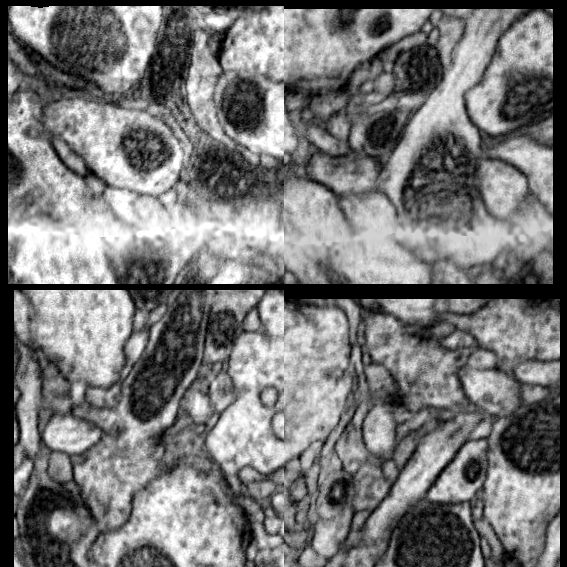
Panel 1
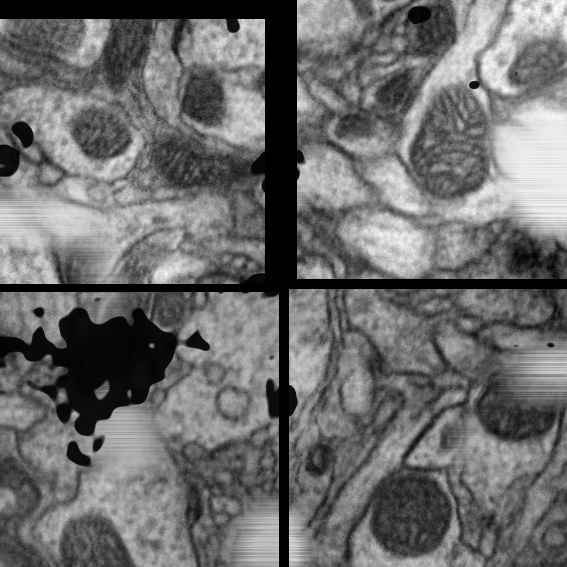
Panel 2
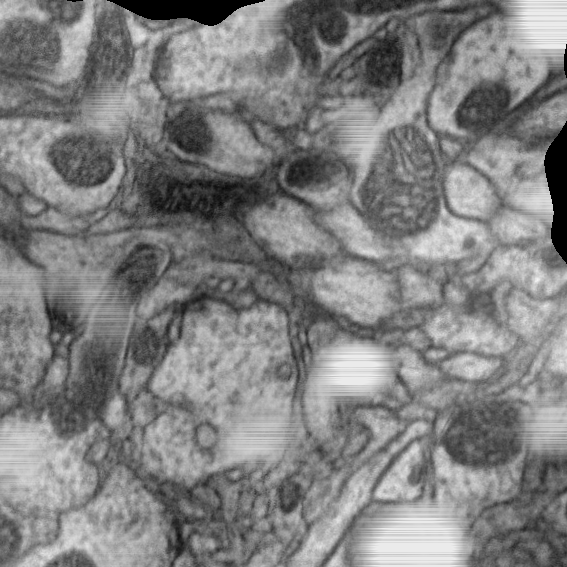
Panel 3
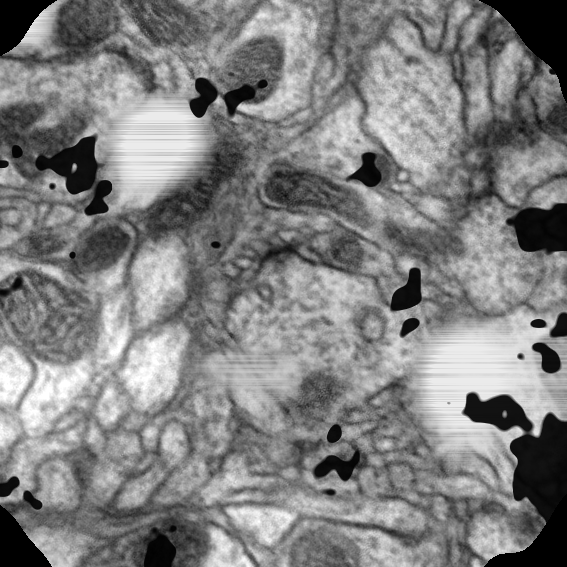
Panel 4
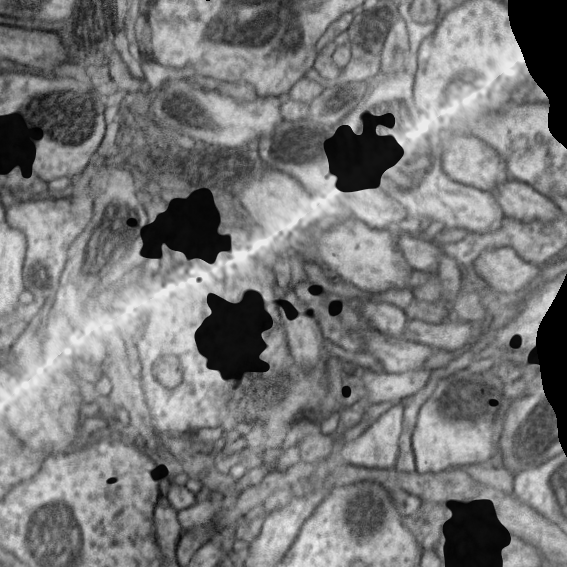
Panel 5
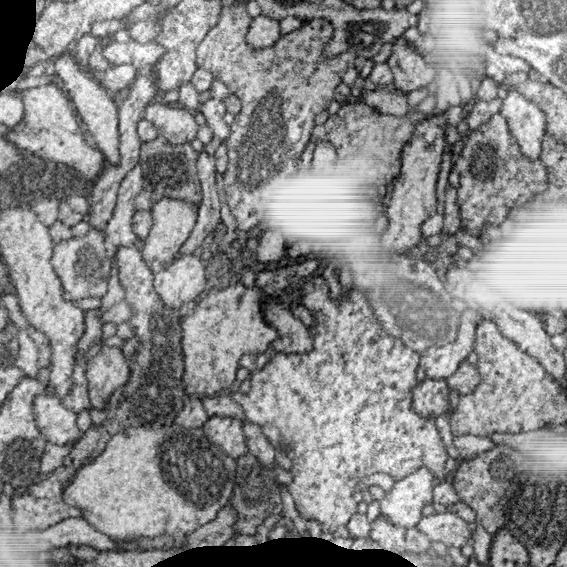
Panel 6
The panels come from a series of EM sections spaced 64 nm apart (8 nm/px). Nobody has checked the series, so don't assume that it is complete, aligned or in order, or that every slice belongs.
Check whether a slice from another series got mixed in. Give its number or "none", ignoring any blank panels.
6

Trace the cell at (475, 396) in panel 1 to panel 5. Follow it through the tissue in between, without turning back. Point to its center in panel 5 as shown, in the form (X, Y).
(390, 320)

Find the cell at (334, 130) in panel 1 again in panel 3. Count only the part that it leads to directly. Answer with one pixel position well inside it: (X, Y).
(303, 141)

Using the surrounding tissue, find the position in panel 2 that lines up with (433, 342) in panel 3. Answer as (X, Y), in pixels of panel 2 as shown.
(470, 311)

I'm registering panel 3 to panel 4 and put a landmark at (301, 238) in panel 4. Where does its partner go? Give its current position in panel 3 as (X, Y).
(169, 308)

